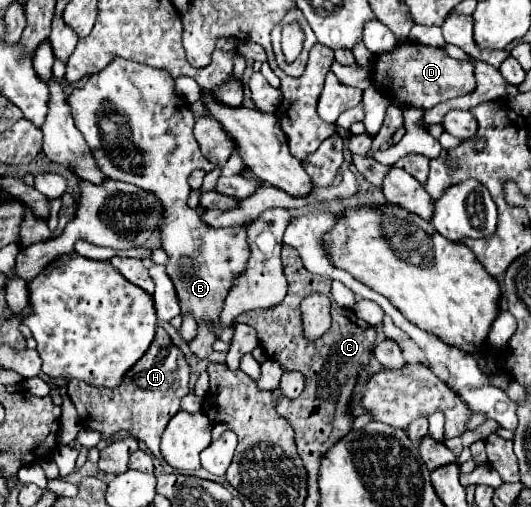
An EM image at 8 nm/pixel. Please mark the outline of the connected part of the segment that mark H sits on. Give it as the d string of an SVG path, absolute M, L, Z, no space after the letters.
M164 328L156 330L156 338L146 350L144 358L124 374L120 386L108 388L94 388L80 380L68 382L68 396L78 410L78 418L82 426L102 432L104 438L112 436L118 430L130 430L138 440L142 440L148 450L162 460L158 452L160 436L166 430L170 418L180 410L180 400L190 392L190 366L178 346L172 344L168 332Z

